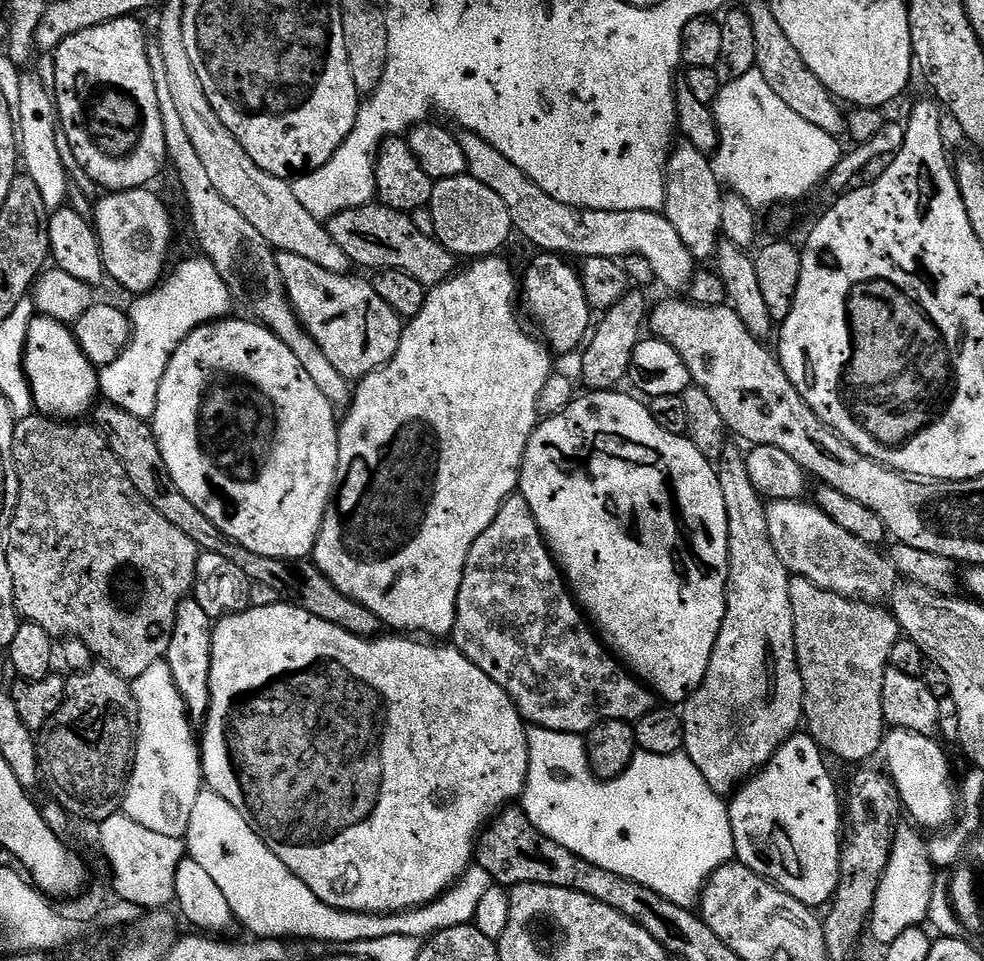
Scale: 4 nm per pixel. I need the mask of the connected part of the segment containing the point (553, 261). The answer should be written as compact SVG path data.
M536 254L524 276L522 272L523 307L525 304L529 314L540 323L543 339L557 357L579 349L594 328L594 310L586 296L583 275L572 264L575 263L559 254Z

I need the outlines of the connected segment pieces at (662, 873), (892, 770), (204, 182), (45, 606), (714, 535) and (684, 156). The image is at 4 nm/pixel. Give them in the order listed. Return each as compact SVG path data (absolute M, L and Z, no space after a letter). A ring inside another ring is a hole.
M528 728L528 777L522 797L524 813L539 832L558 846L566 846L586 862L650 886L664 898L683 908L695 909L705 884L723 864L736 855L734 834L725 797L720 796L702 778L698 766L683 754L659 756L637 751L628 769L613 780L600 780L592 773L588 746L583 735Z
M892 728L884 738L883 767L898 790L903 811L905 808L921 829L947 829L958 816L958 788L952 785L952 768L939 743L939 739L901 728Z
M167 95L161 99L160 113L166 134L167 163L171 168L173 166L177 178L180 179L184 202L188 206L188 220L192 223L192 232L196 235L201 250L204 251L201 253L212 263L213 270L224 279L230 292L253 312L249 313L282 342L286 342L287 348L294 353L294 358L298 358L302 370L310 374L314 386L318 386L318 390L326 394L332 407L346 410L352 405L353 381L334 370L330 358L322 354L322 346L318 346L318 342L314 342L312 335L302 326L282 282L276 252L268 245L266 238L262 238L262 234L258 234L258 230L254 230L254 226L246 222L246 217L239 210L234 210L234 206L230 206L230 202L226 202L222 194L218 194L218 189L212 184L197 152L194 151L190 137L182 127L182 118L174 107L174 101Z
M33 414L17 419L16 429L12 435L12 457L20 483L20 493L12 521L8 527L8 561L10 562L10 578L14 578L14 598L16 611L27 623L42 626L53 638L75 638L90 646L93 657L113 668L119 676L131 682L136 680L150 666L161 663L167 657L170 638L174 630L174 618L181 600L193 591L196 582L196 567L200 557L200 547L178 526L173 526L161 512L154 510L138 490L134 490L134 482L128 476L124 463L114 454L108 439L100 433L100 429L88 422L65 422L55 418Z
M592 390L587 394L589 396L577 395L572 403L556 416L549 416L537 423L524 451L518 492L526 498L526 502L530 502L530 510L538 522L548 551L552 553L557 568L561 569L566 577L577 605L586 613L591 627L598 633L608 651L629 672L639 677L659 699L661 696L664 699L661 701L680 706L706 678L710 654L714 654L714 642L718 642L718 634L722 630L728 605L728 519L720 477L713 461L707 460L693 446L687 435L667 433L654 420L649 405L644 400L635 400L634 397L627 396L624 390Z
M687 142L673 147L664 173L663 215L667 216L670 226L678 230L682 242L692 254L693 261L711 261L722 243L722 204L725 193L722 183L711 169L711 159L700 153Z

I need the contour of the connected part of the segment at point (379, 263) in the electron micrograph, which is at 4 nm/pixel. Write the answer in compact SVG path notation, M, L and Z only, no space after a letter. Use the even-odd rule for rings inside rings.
M379 202L364 204L361 208L347 208L332 216L326 222L330 238L342 246L353 265L379 270L397 268L422 282L425 286L435 286L447 280L457 271L457 257L440 245L435 236L422 234L407 212L386 208Z

